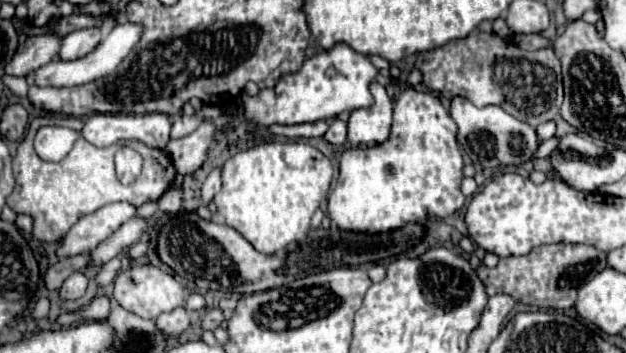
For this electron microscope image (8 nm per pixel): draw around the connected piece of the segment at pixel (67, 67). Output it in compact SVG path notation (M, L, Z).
M131 22L115 24L113 30L109 32L109 36L107 36L105 40L101 40L99 46L97 46L93 52L89 52L87 56L77 58L77 60L73 60L73 62L51 60L49 64L45 64L45 66L41 66L39 70L31 72L31 74L27 76L27 84L29 84L29 86L35 84L35 86L57 86L57 88L59 88L59 86L77 86L77 84L87 84L87 82L91 82L91 80L103 78L103 76L111 74L111 72L119 66L119 62L121 62L125 56L129 56L131 48L139 42L141 30L143 30L143 28L139 28L139 24L131 24Z

